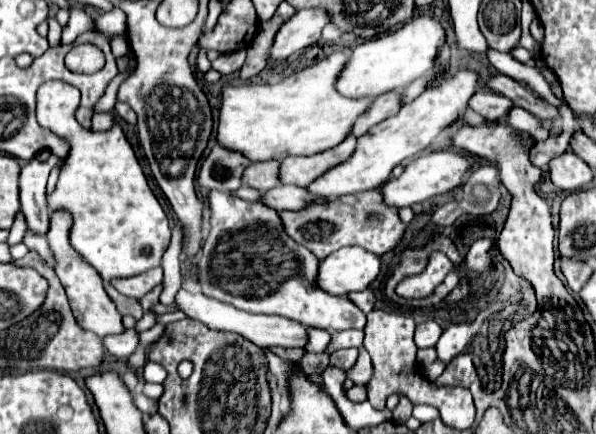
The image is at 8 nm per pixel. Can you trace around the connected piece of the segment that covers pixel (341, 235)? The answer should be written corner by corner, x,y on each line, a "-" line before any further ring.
361,191
335,199
321,199
301,211
281,211
281,219
285,223
285,231
297,229
297,235
291,239
301,243
303,247
309,247
309,251
313,251
319,259
325,259
333,251
347,245
359,245
377,255
393,251
401,245
407,229
407,225
399,217
399,209
387,205
379,191

